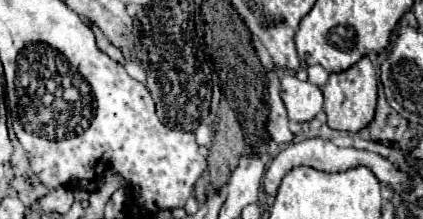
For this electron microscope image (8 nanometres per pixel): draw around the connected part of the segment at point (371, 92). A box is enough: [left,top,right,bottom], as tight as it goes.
[322,57,378,133]

